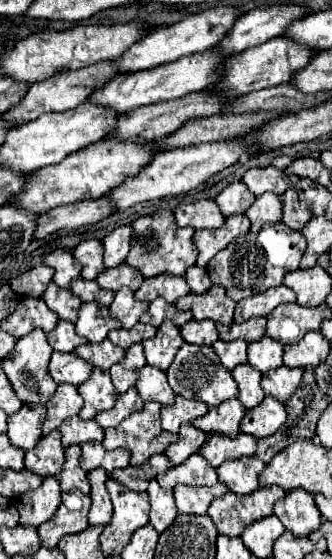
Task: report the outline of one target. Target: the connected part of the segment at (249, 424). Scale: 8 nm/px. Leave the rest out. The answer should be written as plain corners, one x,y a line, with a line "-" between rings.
265,396
259,406
247,410
245,418
241,420
241,432
255,438
265,438
275,434
275,430
285,424
285,418
285,406
271,396

